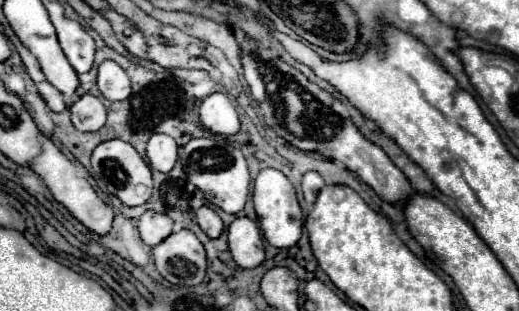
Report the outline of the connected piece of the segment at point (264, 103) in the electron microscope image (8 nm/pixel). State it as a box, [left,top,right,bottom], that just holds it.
[241,41,413,205]

